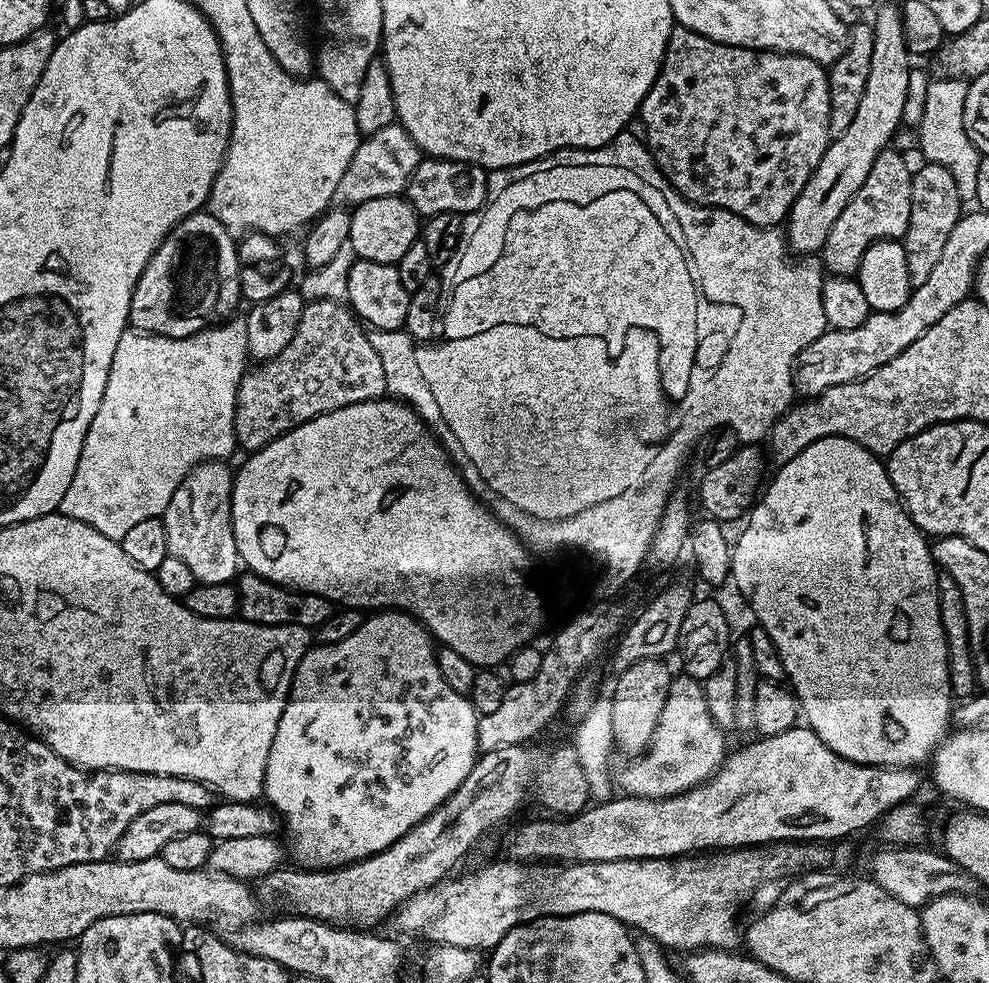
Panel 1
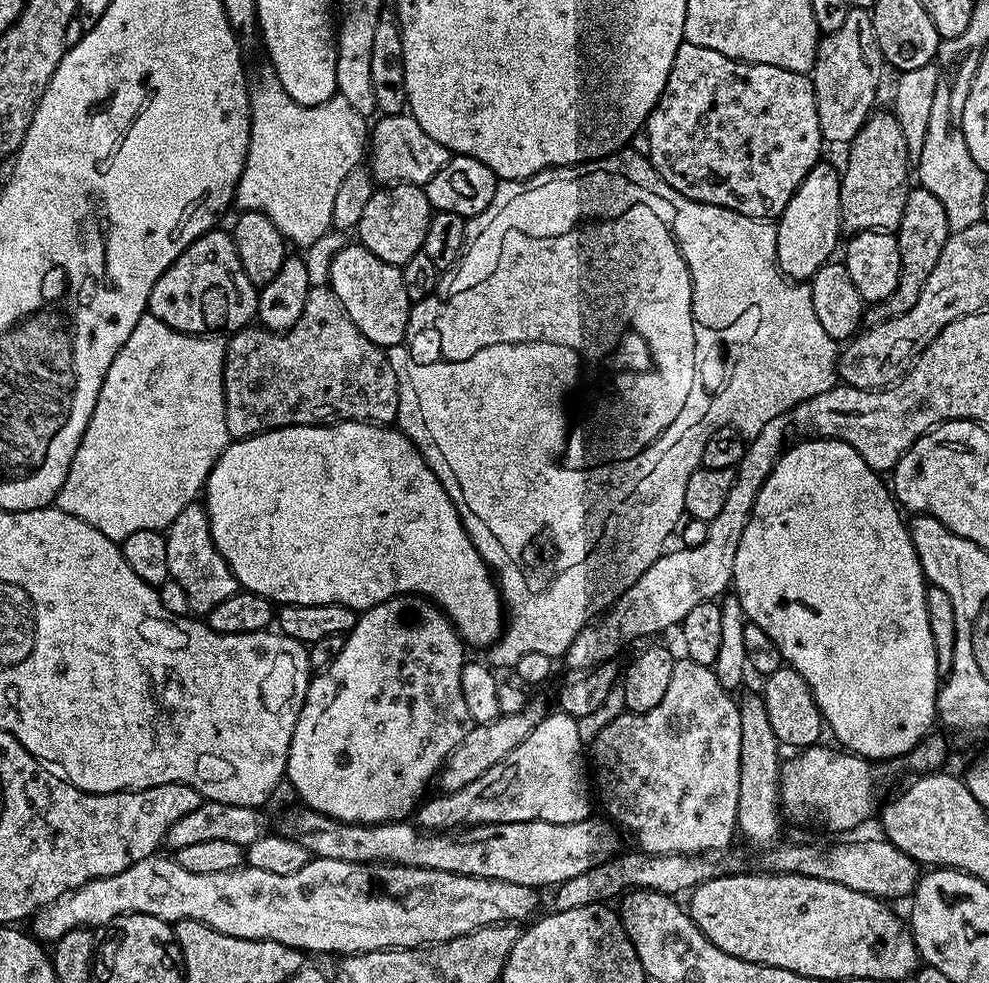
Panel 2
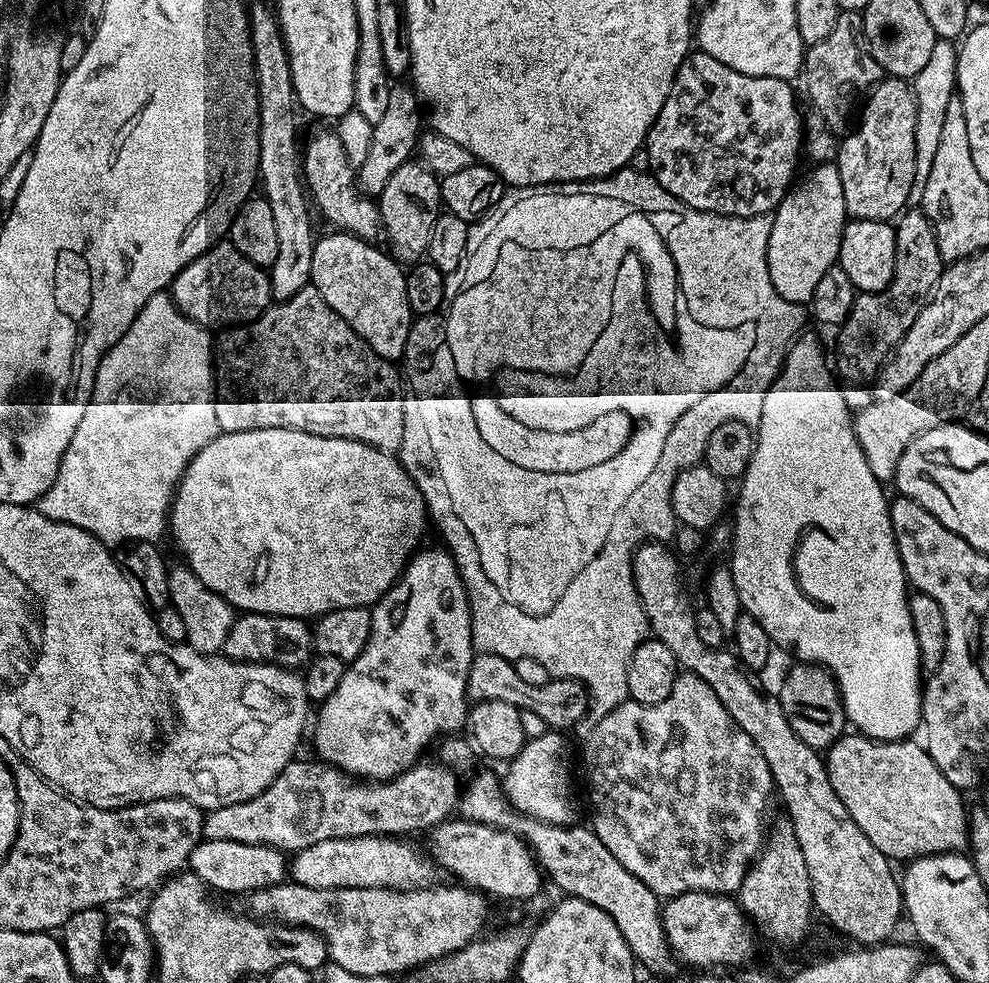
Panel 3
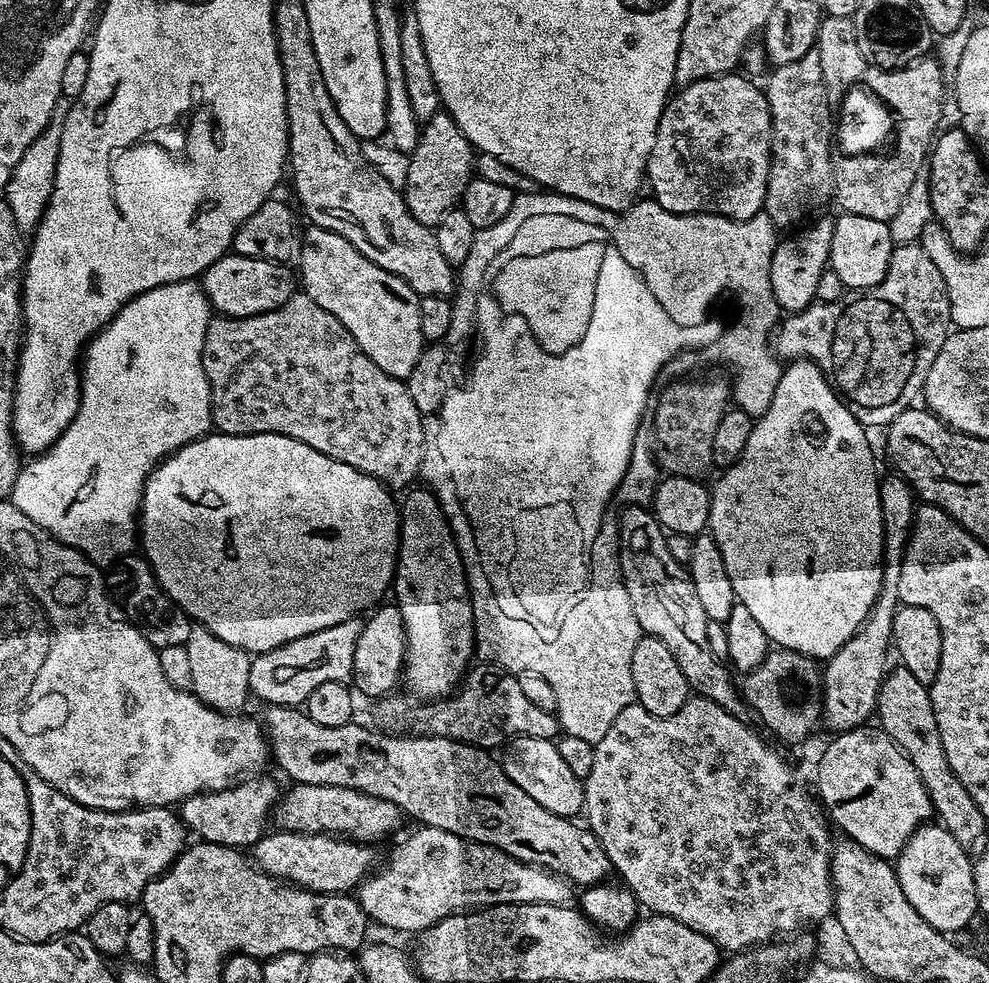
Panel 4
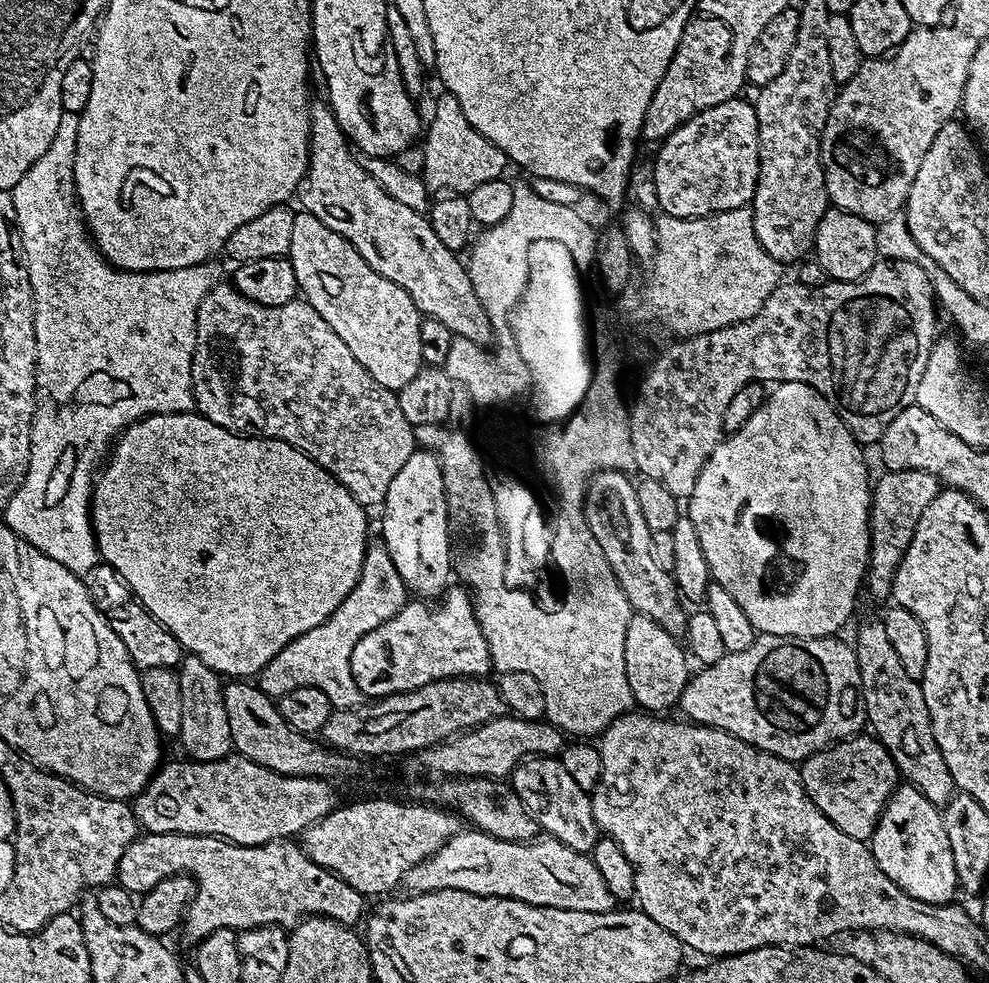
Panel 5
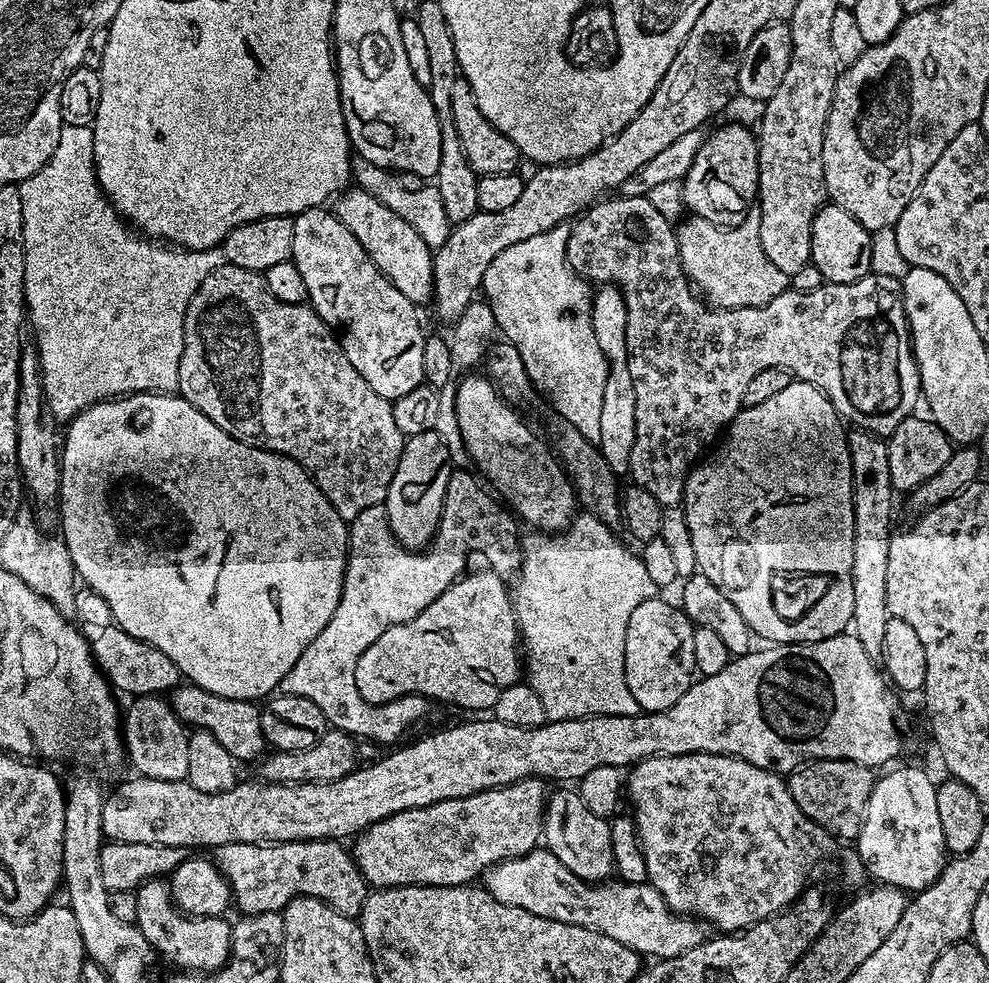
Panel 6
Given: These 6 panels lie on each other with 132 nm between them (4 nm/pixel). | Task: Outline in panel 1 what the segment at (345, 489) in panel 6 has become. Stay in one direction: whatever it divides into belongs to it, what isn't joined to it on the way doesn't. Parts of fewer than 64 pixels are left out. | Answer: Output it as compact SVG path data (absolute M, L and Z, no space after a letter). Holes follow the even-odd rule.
M338 300L307 301L302 310L302 322L298 322L298 330L294 338L290 338L290 346L286 346L282 354L249 367L242 378L234 418L237 445L251 454L322 414L330 414L342 406L381 399L388 392L388 377L390 373L384 369L377 351L370 344L365 325L347 303Z

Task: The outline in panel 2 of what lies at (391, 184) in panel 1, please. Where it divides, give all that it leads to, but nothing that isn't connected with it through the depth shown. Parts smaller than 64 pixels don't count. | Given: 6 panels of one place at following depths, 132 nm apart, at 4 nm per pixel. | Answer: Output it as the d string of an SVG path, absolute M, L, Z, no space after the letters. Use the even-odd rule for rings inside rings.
M411 114L381 115L370 128L370 171L377 185L418 184L425 185L446 166L450 153L442 142L434 142ZM380 120L380 121L379 121ZM377 122L377 124L375 124Z

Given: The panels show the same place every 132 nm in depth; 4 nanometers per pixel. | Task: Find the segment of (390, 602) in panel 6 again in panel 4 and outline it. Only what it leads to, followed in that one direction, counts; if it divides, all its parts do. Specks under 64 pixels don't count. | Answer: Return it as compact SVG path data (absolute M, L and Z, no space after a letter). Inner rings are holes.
M346 619L341 624L287 640L277 648L255 653L250 659L249 693L265 700L268 706L296 706L318 682L347 681L352 675L352 646L358 635L352 623Z

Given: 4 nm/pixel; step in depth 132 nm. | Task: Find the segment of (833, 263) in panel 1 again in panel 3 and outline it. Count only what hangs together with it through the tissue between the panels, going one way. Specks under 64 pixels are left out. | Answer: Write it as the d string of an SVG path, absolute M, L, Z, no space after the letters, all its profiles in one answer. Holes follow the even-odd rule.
M881 79L880 83L867 93L858 112L860 125L856 129L853 127L839 141L834 161L842 178L845 210L851 219L891 221L905 211L915 172L915 114L915 95L907 79Z

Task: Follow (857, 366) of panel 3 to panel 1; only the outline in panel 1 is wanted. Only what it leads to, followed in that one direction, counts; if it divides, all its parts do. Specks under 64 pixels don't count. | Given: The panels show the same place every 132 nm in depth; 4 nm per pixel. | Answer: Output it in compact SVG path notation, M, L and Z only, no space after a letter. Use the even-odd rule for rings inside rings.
M927 162L921 163L921 168L918 167L912 173L912 185L910 186L910 222L906 226L906 234L902 237L902 243L906 250L906 262L908 263L908 273L910 274L910 282L913 288L922 286L926 282L926 278L930 278L930 274L934 270L934 265L942 259L942 249L946 246L946 241L950 238L950 230L954 230L954 226L958 223L962 215L962 201L958 194L958 185L954 183L954 178L950 175L950 170L946 170L944 166L938 166L937 164L930 164Z

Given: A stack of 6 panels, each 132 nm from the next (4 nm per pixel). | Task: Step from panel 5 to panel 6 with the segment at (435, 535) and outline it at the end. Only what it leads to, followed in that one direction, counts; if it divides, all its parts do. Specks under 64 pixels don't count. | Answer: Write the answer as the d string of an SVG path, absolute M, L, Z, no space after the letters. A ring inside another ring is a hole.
M433 430L405 439L402 458L398 462L398 470L390 482L390 490L383 505L388 511L390 530L394 530L398 542L402 542L402 546L409 550L427 549L436 534L444 509L446 482L454 471L453 465L448 465L448 459L448 448Z

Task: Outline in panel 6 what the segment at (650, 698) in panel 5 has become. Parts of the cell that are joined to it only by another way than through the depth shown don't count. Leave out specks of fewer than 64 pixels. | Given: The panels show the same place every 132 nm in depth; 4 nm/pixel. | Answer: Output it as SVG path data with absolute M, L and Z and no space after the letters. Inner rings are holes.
M660 599L643 600L634 614L630 614L630 623L626 625L626 686L630 686L634 702L645 712L661 712L674 706L697 675L693 622L683 608Z

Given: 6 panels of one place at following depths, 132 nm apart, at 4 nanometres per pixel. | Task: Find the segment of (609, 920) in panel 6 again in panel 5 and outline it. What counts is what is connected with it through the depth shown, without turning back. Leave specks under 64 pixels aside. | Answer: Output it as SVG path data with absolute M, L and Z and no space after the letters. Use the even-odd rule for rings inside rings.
M462 830L446 842L442 850L410 869L407 884L407 891L412 894L466 890L479 896L501 896L558 910L611 912L614 908L606 878L602 878L602 870L598 870L591 855L570 850L570 846L551 838L519 844L499 840L479 830Z

